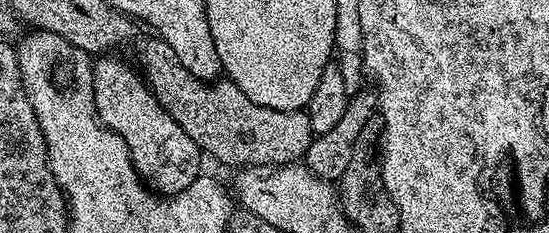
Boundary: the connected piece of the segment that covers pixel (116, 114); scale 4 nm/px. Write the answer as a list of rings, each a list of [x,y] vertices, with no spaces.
[[[99,56],[95,60],[98,62],[92,65],[92,108],[97,120],[122,136],[138,176],[149,182],[159,194],[173,195],[184,191],[203,172],[202,150],[184,135],[184,127],[164,111],[145,80],[114,57],[117,56]]]

